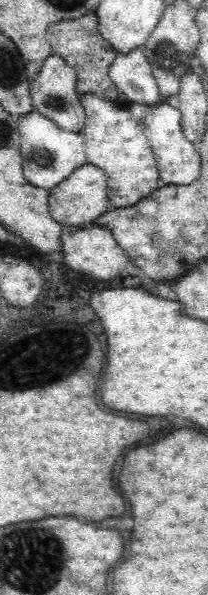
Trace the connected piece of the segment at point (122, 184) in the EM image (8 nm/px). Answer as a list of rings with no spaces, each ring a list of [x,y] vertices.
[[[82,94],[79,101],[85,111],[85,127],[80,135],[85,140],[86,159],[108,176],[110,206],[116,209],[138,204],[161,186],[156,160],[140,121],[119,102],[105,101],[93,94]]]

